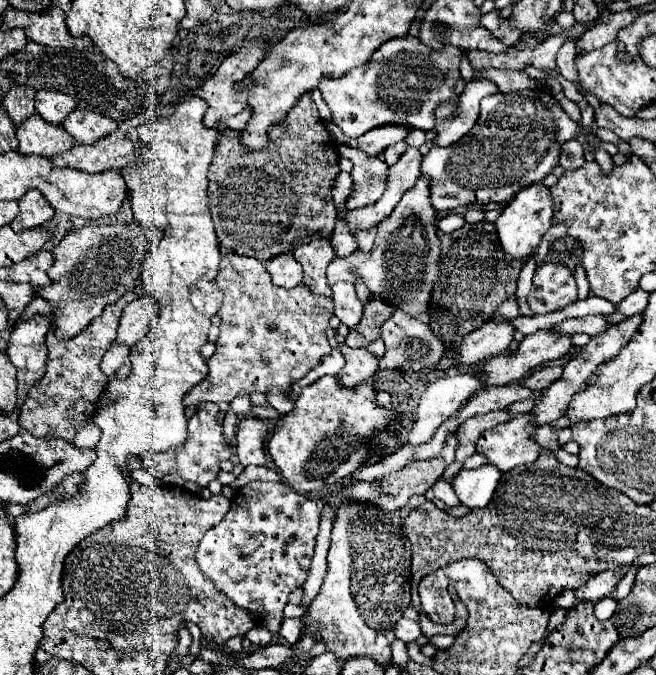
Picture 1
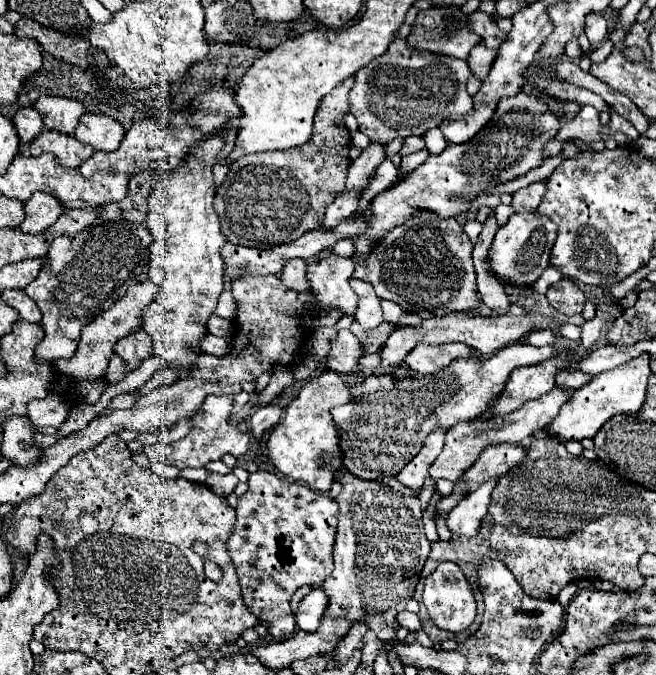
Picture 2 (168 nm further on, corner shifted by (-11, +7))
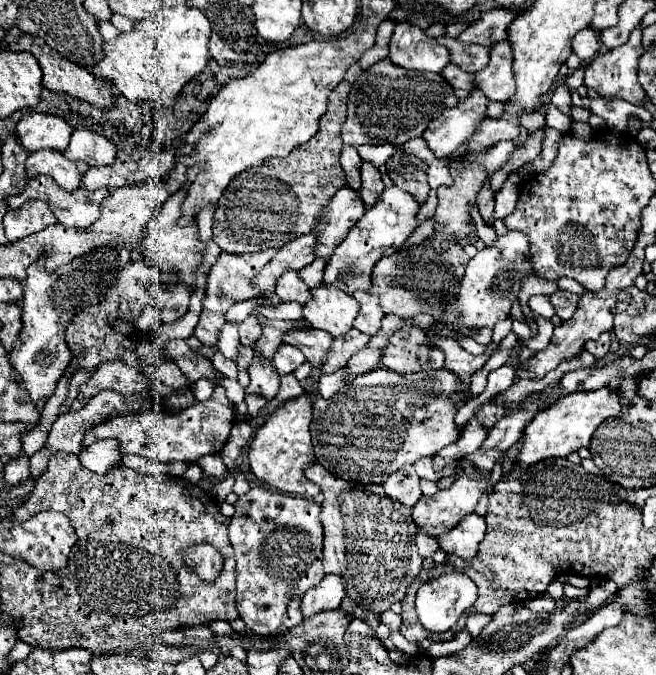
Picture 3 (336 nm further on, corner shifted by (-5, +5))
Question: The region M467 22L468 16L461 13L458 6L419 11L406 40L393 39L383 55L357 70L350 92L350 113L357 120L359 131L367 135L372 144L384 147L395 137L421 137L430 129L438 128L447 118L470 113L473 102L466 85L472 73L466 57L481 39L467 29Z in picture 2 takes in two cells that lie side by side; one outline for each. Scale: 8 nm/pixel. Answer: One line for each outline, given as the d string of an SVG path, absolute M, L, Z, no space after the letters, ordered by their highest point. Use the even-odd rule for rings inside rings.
M458 6L452 8L429 8L417 13L415 23L406 38L410 49L422 54L449 56L466 60L470 50L479 44L481 39L467 29L468 16L461 13Z
M393 39L383 55L355 73L350 113L357 120L359 131L380 147L395 137L421 137L447 118L470 113L473 102L466 85L471 74L466 60L422 54L410 49L406 40Z

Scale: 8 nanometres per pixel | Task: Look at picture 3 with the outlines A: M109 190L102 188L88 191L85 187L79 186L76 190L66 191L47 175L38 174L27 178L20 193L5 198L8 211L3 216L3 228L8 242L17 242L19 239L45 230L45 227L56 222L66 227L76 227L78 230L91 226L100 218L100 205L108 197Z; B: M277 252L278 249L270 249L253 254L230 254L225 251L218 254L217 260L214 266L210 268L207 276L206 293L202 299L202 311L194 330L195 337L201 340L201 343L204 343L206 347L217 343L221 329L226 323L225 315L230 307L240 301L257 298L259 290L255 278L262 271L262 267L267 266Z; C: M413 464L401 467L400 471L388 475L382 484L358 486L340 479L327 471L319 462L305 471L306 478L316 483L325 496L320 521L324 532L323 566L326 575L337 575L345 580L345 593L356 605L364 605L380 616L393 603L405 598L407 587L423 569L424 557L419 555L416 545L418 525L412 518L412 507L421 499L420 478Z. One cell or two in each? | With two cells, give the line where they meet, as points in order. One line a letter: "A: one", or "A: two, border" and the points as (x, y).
A: two, border (8, 208), (16, 208), (29, 198), (37, 198), (46, 204), (57, 221)
B: one
C: two, border (382, 484), (383, 491), (387, 495), (411, 508)

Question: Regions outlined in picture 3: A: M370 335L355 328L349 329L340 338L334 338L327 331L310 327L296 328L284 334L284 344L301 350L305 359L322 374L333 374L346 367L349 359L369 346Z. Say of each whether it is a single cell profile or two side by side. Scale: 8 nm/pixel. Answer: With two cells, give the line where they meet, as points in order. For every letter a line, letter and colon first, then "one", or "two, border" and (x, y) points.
A: two, border (334, 338), (325, 356), (325, 361), (321, 365), (321, 369)

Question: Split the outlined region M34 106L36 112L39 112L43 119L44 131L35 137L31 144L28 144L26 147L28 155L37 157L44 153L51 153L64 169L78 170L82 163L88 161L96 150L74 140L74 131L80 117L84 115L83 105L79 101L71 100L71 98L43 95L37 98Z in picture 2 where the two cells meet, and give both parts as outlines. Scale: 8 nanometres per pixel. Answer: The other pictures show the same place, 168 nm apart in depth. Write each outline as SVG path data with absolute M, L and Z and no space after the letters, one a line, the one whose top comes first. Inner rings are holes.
M43 95L34 104L43 119L44 130L74 135L79 119L84 115L83 105L71 98Z
M48 130L40 133L26 147L28 155L37 157L44 153L51 153L61 167L71 170L78 170L84 161L90 159L95 150L89 145L76 142L74 135L64 135L64 133Z

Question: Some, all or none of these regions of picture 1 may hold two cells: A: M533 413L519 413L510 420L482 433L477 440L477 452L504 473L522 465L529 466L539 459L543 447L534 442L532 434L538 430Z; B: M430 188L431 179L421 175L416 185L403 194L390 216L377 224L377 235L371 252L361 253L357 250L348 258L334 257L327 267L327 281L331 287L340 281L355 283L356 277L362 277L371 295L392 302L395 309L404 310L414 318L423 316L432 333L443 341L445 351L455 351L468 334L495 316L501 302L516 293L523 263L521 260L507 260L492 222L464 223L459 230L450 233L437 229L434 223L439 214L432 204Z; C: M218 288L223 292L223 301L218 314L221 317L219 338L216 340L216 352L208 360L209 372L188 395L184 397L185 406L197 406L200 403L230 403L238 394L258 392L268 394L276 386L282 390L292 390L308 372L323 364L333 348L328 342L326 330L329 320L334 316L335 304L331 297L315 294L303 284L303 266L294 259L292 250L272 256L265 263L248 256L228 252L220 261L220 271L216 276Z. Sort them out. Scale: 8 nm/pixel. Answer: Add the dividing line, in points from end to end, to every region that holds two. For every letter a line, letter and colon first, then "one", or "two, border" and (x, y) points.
A: one
B: two, border (437, 229), (436, 235), (440, 242), (438, 276), (433, 283), (423, 316)
C: two, border (265, 263), (264, 267), (276, 285), (289, 289), (298, 283), (302, 283)

